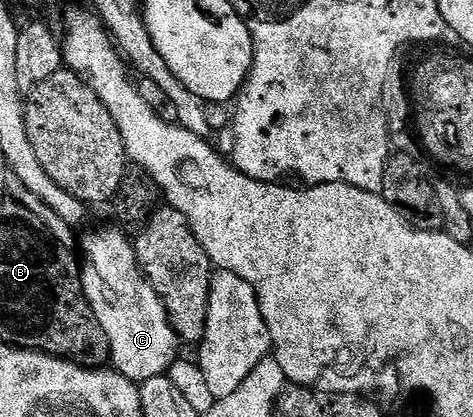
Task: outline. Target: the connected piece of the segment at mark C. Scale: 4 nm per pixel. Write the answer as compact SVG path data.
M101 230L82 240L85 262L83 258L80 263L81 287L105 333L112 369L140 384L170 373L177 358L179 339L169 323L163 300L137 267L134 243L117 230Z

